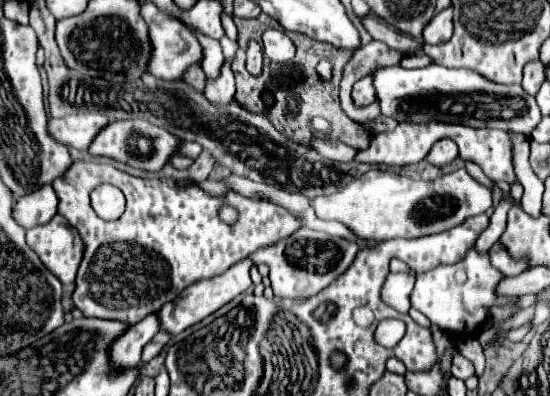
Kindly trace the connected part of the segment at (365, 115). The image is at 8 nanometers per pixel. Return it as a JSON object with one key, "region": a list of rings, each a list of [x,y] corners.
{"region":[[[370,41],[368,45],[354,51],[352,59],[344,65],[342,81],[340,81],[340,105],[342,105],[342,111],[350,119],[364,121],[364,119],[372,119],[372,117],[380,115],[378,103],[374,103],[370,107],[354,107],[354,103],[350,99],[352,85],[358,79],[362,79],[364,75],[368,75],[378,65],[396,65],[400,61],[400,57],[402,57],[402,53],[392,51],[390,47],[386,47],[380,41]]]}

